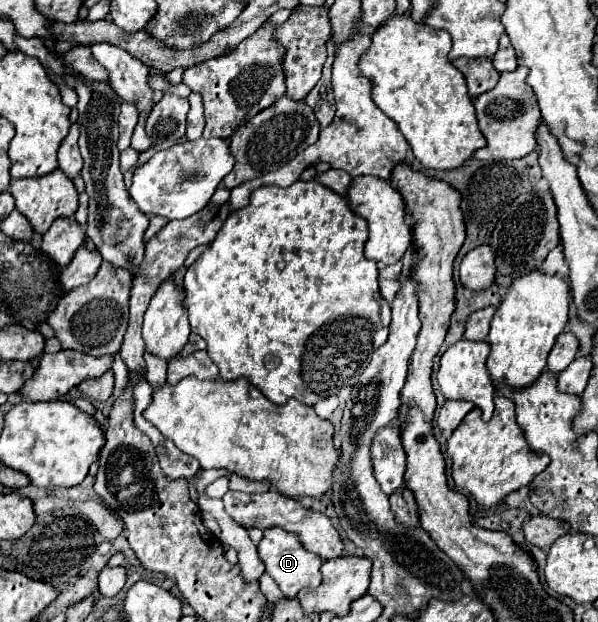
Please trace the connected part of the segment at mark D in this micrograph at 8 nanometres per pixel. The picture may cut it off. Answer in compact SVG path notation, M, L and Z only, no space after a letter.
M276 527L264 529L264 537L258 543L258 557L266 565L266 573L280 585L282 593L288 599L294 599L298 595L298 591L302 591L302 589L316 589L322 583L322 575L320 575L322 559L318 555L306 551L300 545L300 539L296 537L296 533L288 533L284 529L276 529Z

